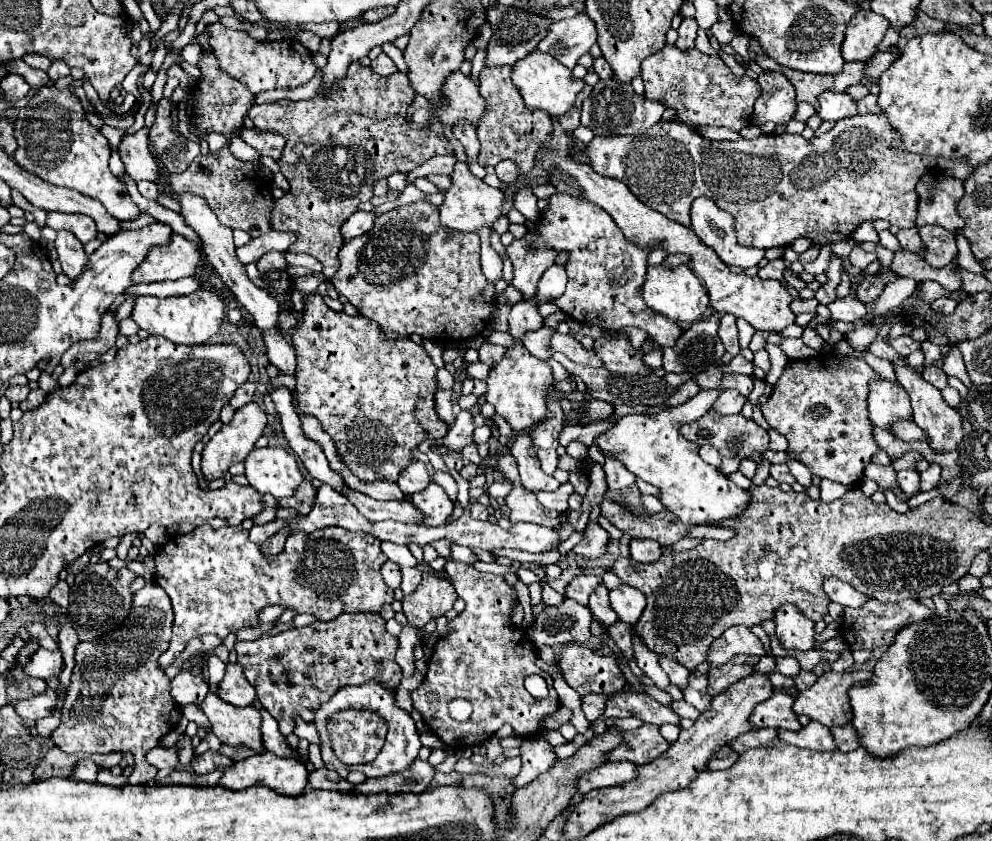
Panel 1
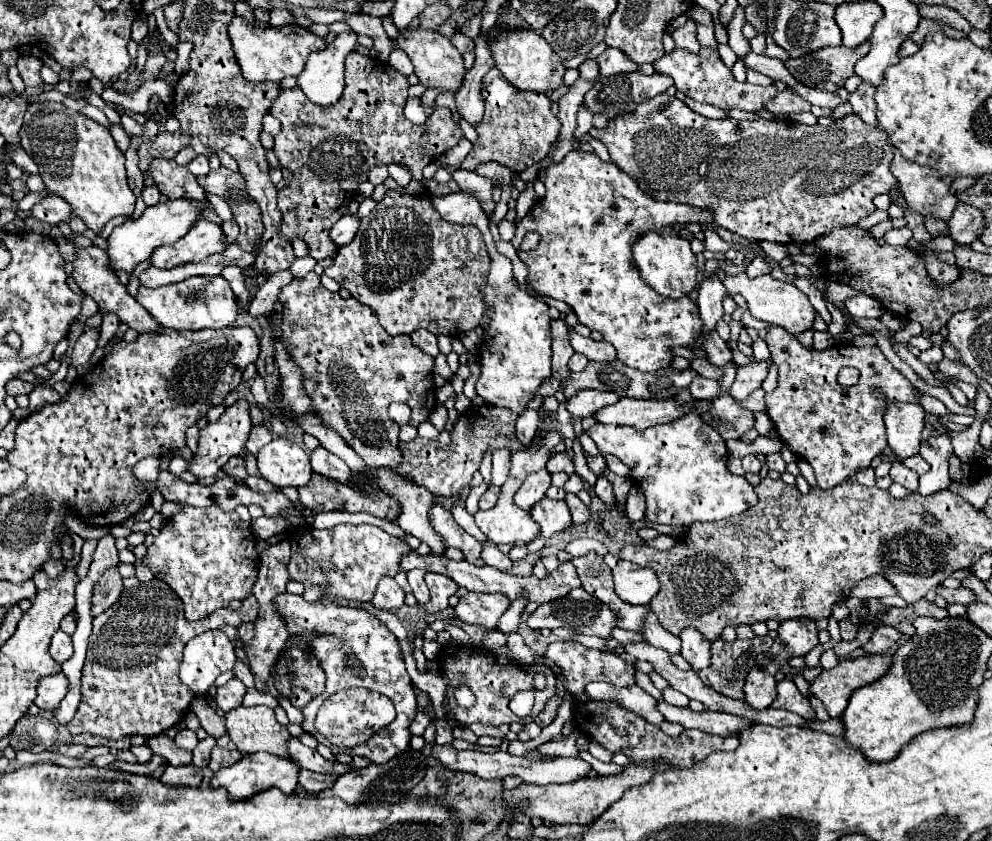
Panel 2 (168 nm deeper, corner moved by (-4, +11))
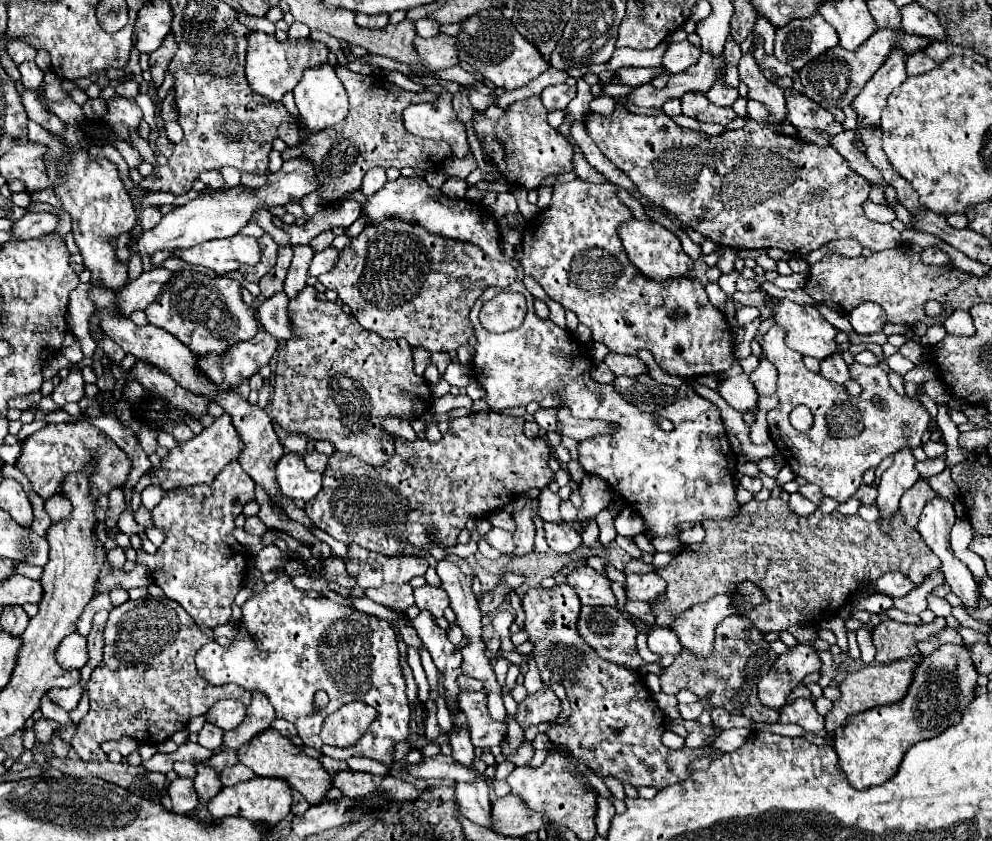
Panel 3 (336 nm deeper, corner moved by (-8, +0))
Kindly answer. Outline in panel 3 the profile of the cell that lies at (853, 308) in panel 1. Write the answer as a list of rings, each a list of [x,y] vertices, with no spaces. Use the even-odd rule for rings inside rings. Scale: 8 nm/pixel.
[[[862,303],[848,315],[850,325],[856,333],[880,333],[886,325],[886,315],[882,307],[874,303]]]

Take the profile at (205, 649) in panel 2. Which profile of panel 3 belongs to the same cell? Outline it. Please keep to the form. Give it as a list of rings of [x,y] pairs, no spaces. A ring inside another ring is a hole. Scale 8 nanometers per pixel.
[[[278,571],[278,573],[280,577],[274,583],[266,585],[264,593],[250,597],[242,605],[244,621],[238,627],[238,637],[230,641],[228,647],[222,647],[218,643],[206,643],[198,651],[196,669],[200,677],[212,685],[236,683],[248,691],[254,691],[254,689],[264,691],[276,709],[276,717],[296,725],[304,745],[314,747],[328,757],[334,757],[334,759],[370,757],[390,769],[394,765],[394,745],[410,737],[410,717],[412,717],[412,709],[408,705],[408,695],[406,695],[406,681],[400,667],[400,651],[398,651],[394,627],[378,617],[342,607],[330,599],[310,599],[304,591],[296,589],[288,581],[284,571]],[[320,689],[328,693],[330,703],[324,709],[316,711],[314,693]],[[350,701],[364,701],[372,705],[378,711],[378,719],[372,723],[370,731],[354,747],[338,749],[338,747],[324,745],[318,737],[322,721],[326,719],[326,715],[334,713],[338,707]]]

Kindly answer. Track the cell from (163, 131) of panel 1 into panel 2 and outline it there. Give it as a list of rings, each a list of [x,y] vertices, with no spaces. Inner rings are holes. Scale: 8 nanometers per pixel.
[[[198,156],[196,160],[192,160],[186,168],[190,168],[190,172],[194,176],[206,176],[208,174],[208,158],[206,156]]]

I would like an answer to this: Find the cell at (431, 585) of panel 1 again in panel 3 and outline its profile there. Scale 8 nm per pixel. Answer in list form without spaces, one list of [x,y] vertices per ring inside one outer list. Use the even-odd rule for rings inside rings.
[[[422,585],[414,589],[414,597],[416,597],[416,605],[420,609],[428,609],[434,617],[442,617],[444,609],[450,605],[450,597],[442,587],[434,587],[434,585]]]

